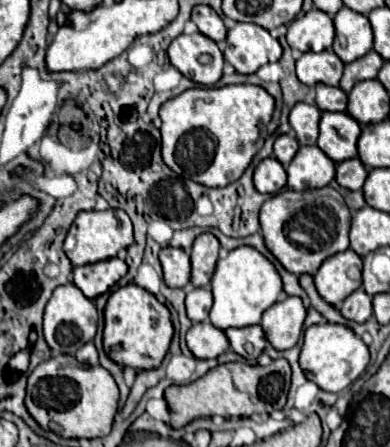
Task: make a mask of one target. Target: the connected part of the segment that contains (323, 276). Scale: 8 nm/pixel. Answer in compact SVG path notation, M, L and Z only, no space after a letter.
M352 249L328 257L314 275L314 283L330 305L340 305L352 291L362 287L362 257Z

